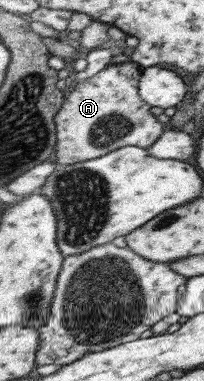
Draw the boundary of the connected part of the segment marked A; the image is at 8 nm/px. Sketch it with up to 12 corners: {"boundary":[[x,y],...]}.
{"boundary":[[132,60],[107,65],[70,92],[56,116],[56,162],[166,131]]}

